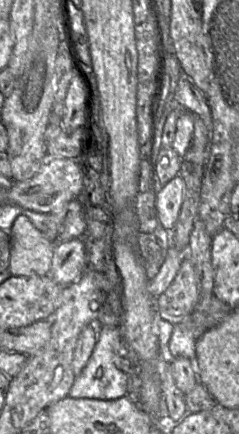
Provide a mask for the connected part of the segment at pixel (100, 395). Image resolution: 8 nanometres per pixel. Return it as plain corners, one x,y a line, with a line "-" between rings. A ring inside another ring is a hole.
101,326
97,332
96,344
92,355
80,375
75,376
73,385
69,391
71,398
89,398
99,400
114,400
124,397
128,394
127,382
129,374
119,369
114,360
125,358
130,355
130,362
136,373
136,362
129,351
118,326

